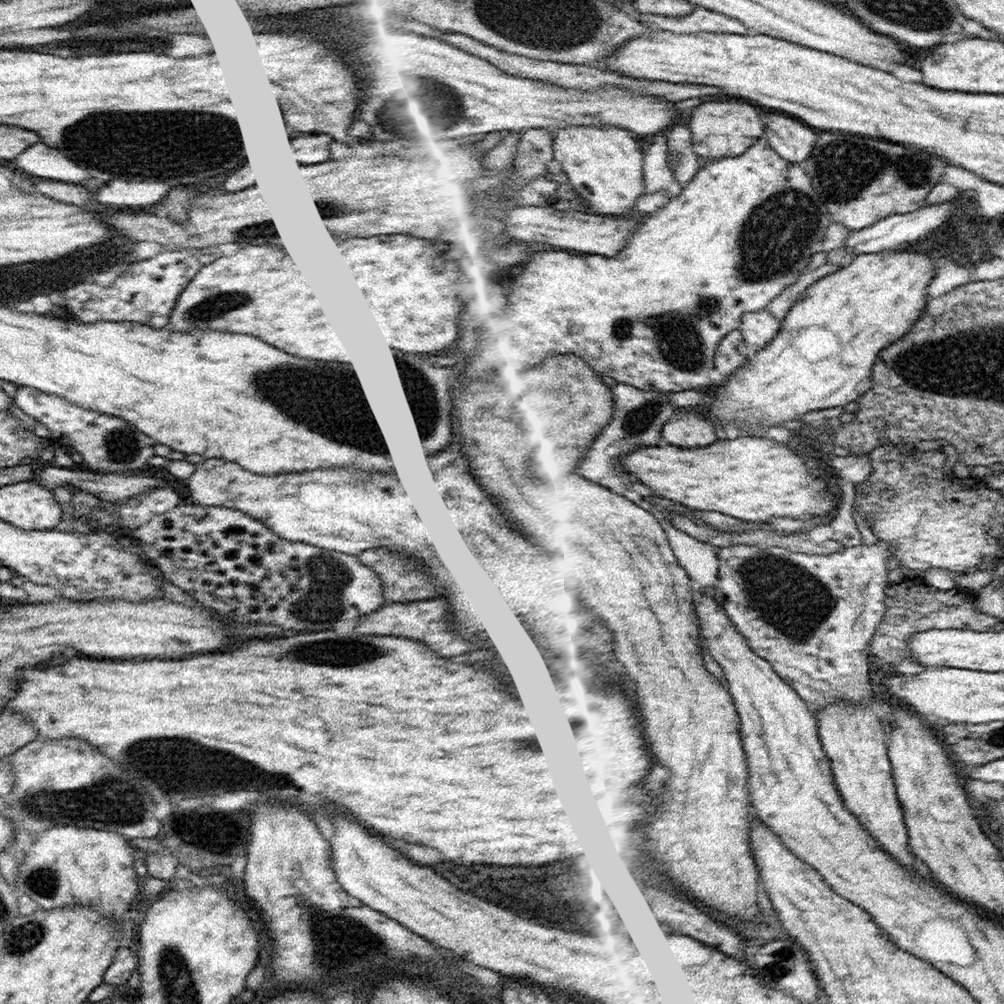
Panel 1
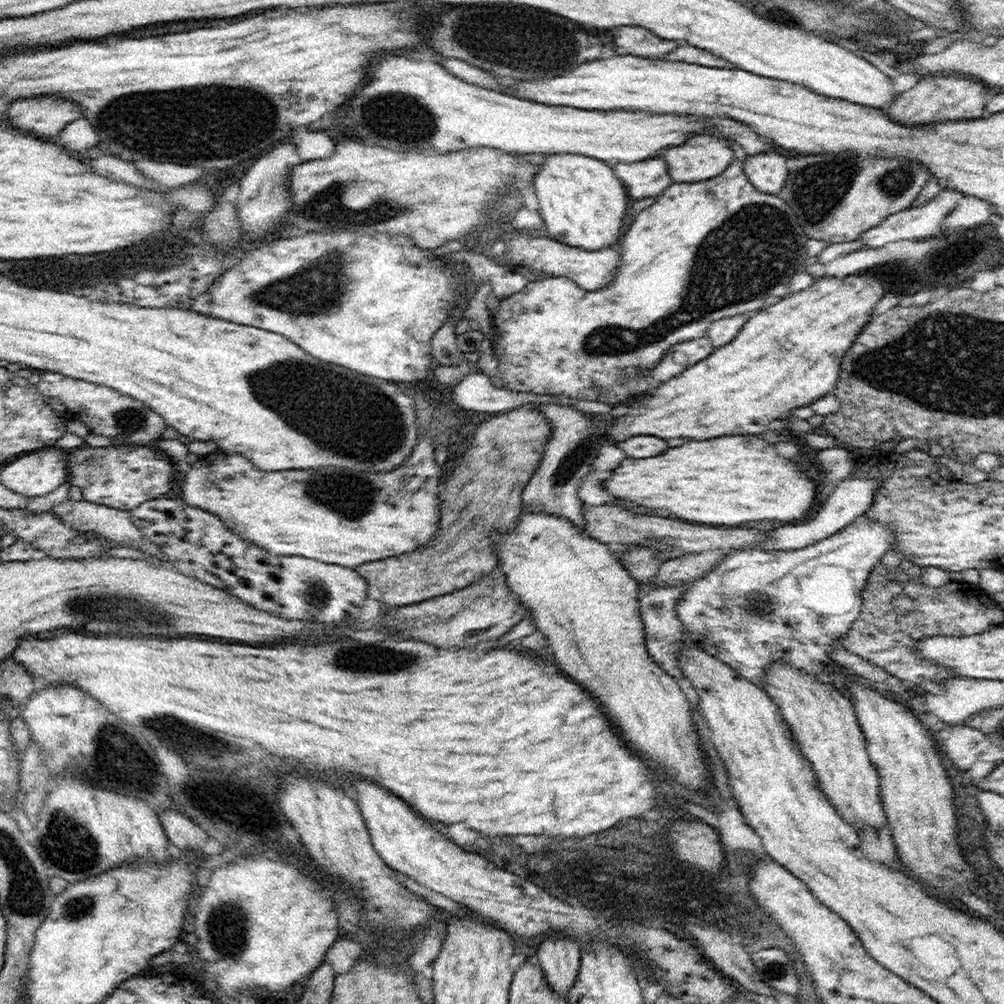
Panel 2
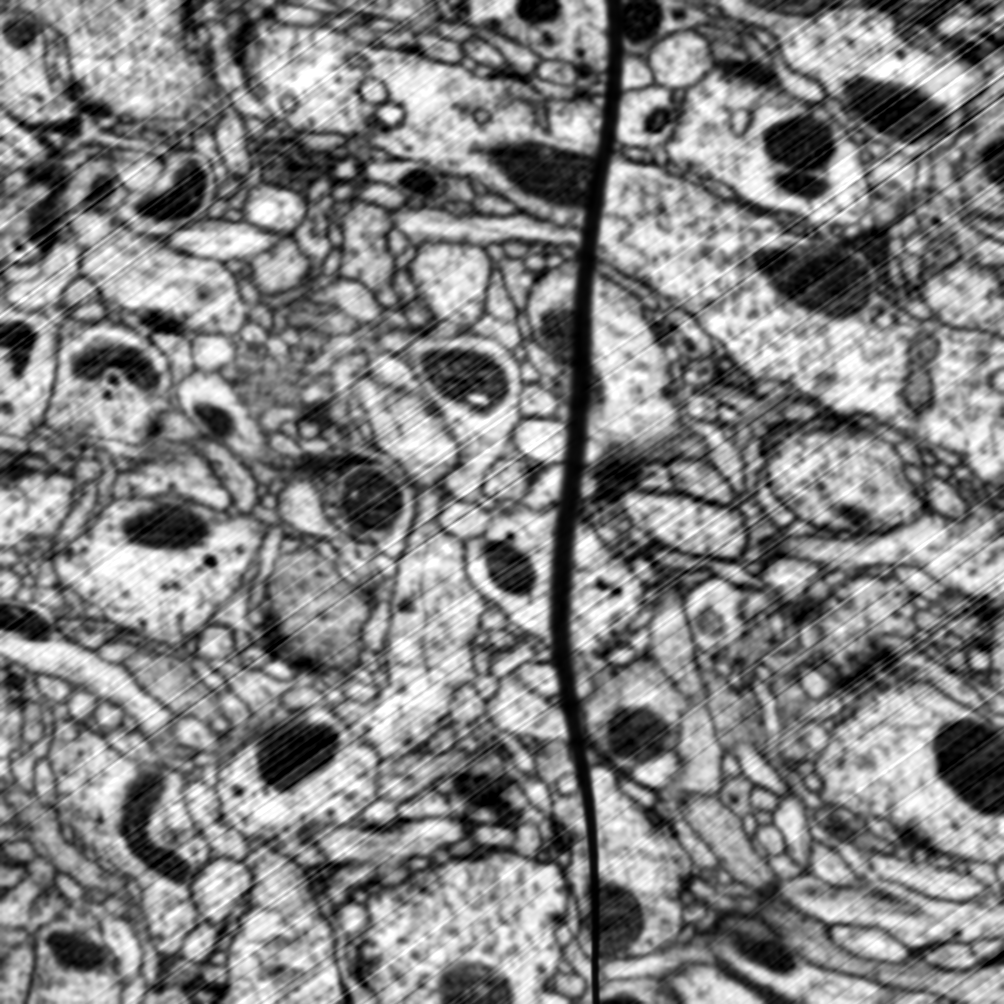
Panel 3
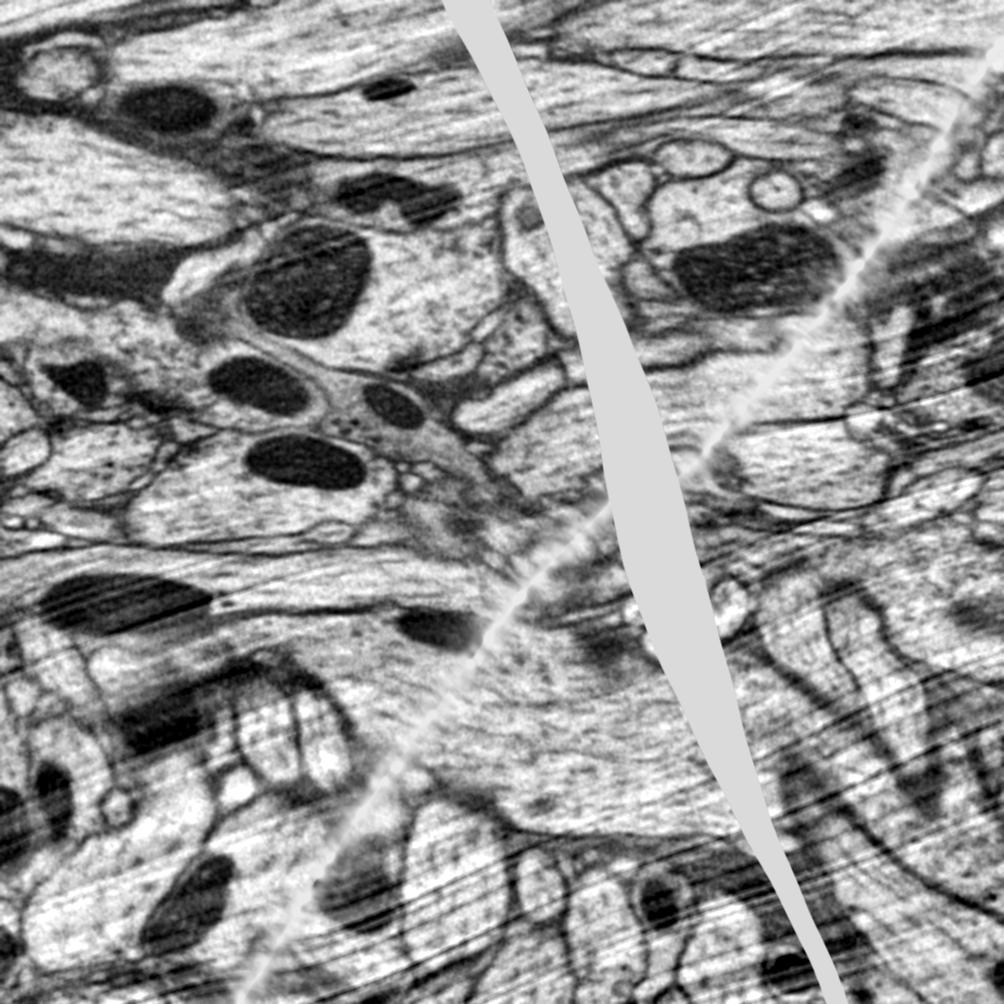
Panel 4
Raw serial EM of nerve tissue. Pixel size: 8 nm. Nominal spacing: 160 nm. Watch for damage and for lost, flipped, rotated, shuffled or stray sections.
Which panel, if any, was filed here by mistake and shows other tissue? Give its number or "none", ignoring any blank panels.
3

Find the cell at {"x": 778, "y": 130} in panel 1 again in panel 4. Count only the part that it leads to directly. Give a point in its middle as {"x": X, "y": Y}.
{"x": 780, "y": 192}

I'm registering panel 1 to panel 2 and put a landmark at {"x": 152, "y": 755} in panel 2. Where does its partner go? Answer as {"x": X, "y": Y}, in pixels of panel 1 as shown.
{"x": 139, "y": 776}

